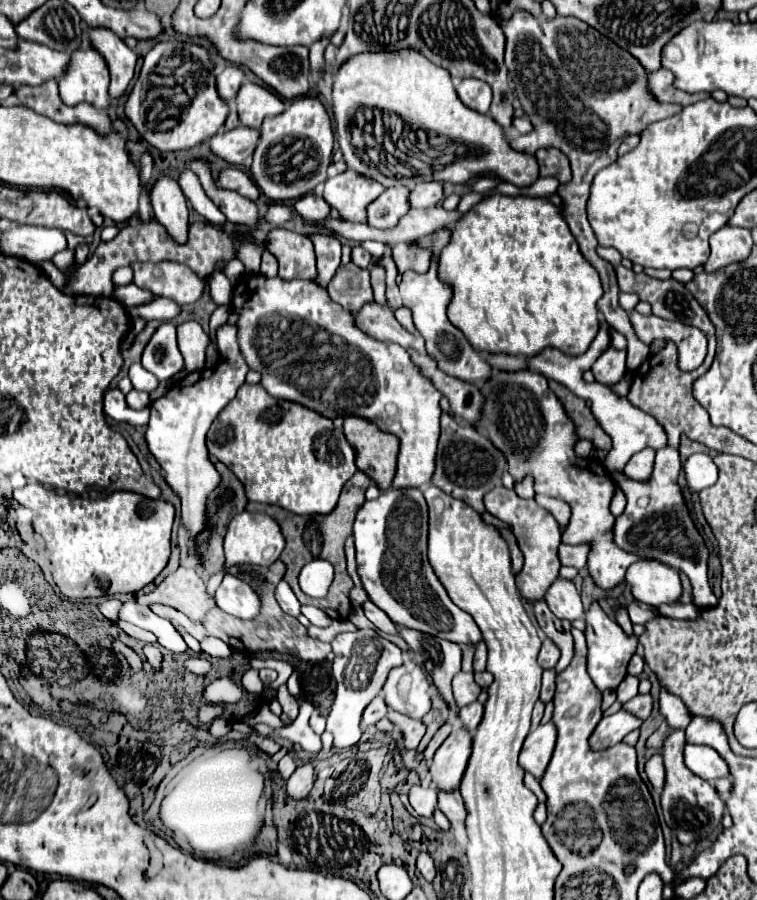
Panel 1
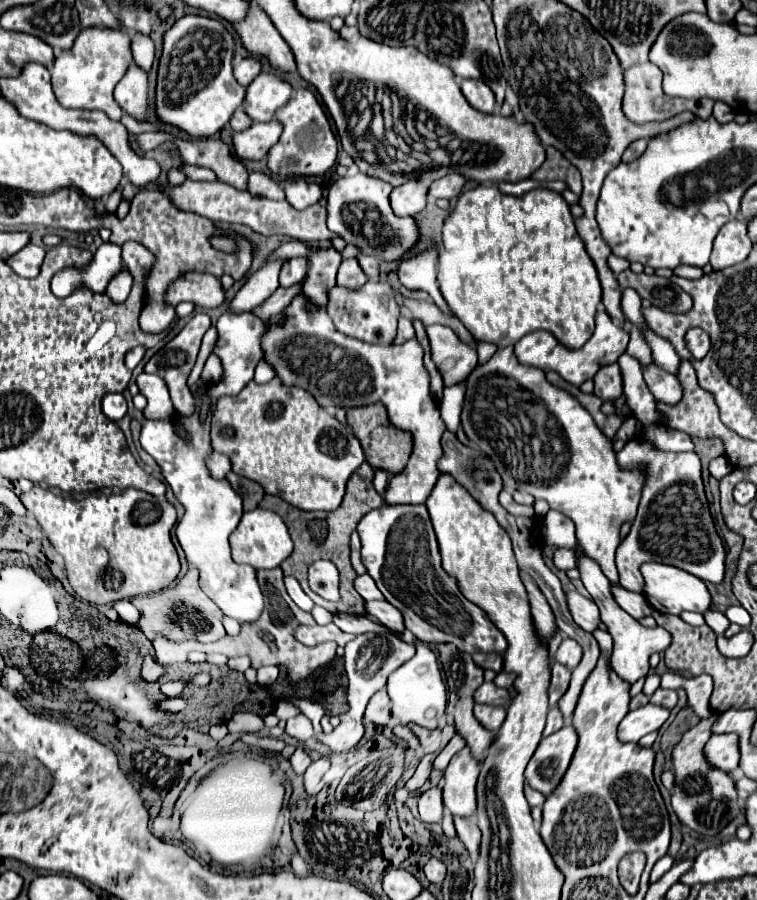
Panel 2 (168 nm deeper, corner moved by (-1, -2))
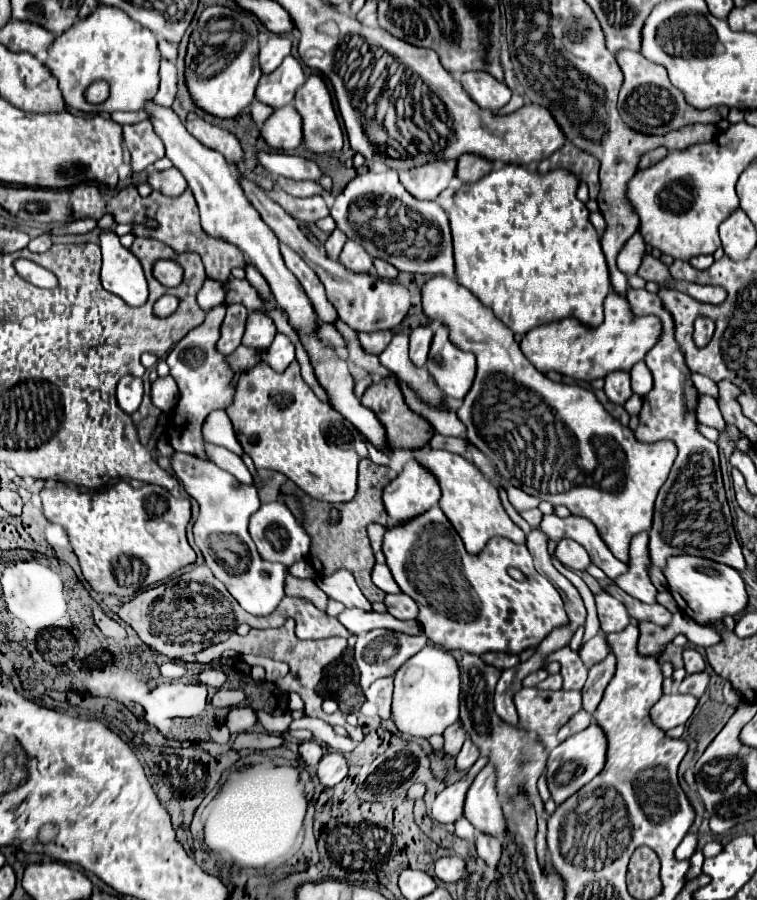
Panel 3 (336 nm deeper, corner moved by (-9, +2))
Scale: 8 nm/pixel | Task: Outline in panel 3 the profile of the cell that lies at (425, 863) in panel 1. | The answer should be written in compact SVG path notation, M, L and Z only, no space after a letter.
M447 856L435 862L435 876L447 884L461 880L463 874L465 874L465 862L459 856Z

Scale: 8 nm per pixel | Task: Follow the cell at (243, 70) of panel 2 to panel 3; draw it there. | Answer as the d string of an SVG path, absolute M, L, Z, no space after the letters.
M271 36L259 52L259 64L263 74L271 74L283 62L285 56L291 54L291 40L285 36Z

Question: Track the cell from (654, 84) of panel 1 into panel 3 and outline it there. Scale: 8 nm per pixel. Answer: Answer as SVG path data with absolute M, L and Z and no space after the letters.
M621 50L617 52L617 64L625 74L625 82L621 86L619 92L619 104L617 110L623 118L623 122L633 128L635 132L645 132L645 134L667 134L673 130L679 130L683 126L689 124L719 124L723 122L721 112L725 110L725 106L719 108L709 108L709 110L697 110L691 108L683 94L669 82L667 70L663 66L657 66L649 60L645 60L641 54L633 52L633 50Z

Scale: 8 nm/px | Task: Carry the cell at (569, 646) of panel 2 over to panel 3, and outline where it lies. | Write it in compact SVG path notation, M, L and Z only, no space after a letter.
M599 632L597 636L593 636L583 648L581 648L581 660L587 664L587 666L593 666L601 660L605 660L605 656L609 654L609 644L607 644L607 638L603 632Z

